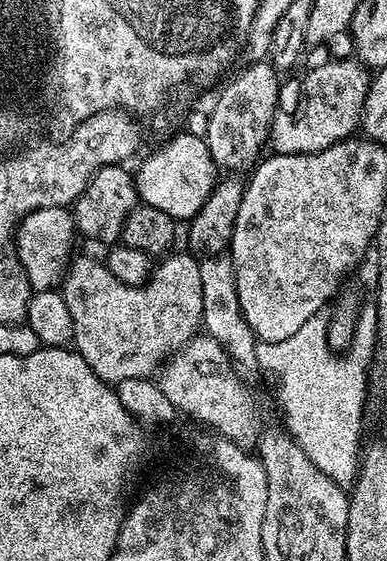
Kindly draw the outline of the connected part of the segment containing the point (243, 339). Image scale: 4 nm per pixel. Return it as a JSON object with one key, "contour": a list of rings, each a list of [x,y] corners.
{"contour":[[[207,256],[200,261],[201,272],[201,304],[203,305],[202,329],[227,349],[231,357],[231,365],[240,375],[256,373],[259,370],[259,361],[255,355],[256,337],[251,325],[245,320],[241,312],[241,304],[237,296],[237,280],[235,279],[235,266],[227,256]]]}

